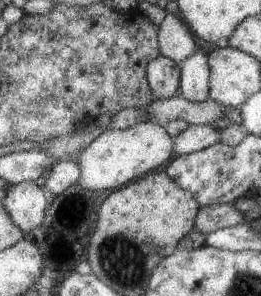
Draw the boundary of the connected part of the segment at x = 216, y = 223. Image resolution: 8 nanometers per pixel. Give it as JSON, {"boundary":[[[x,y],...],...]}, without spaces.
{"boundary":[[[209,204],[209,206],[200,207],[195,229],[208,235],[241,222],[245,222],[245,214],[241,214],[241,211],[237,210],[233,204]]]}

